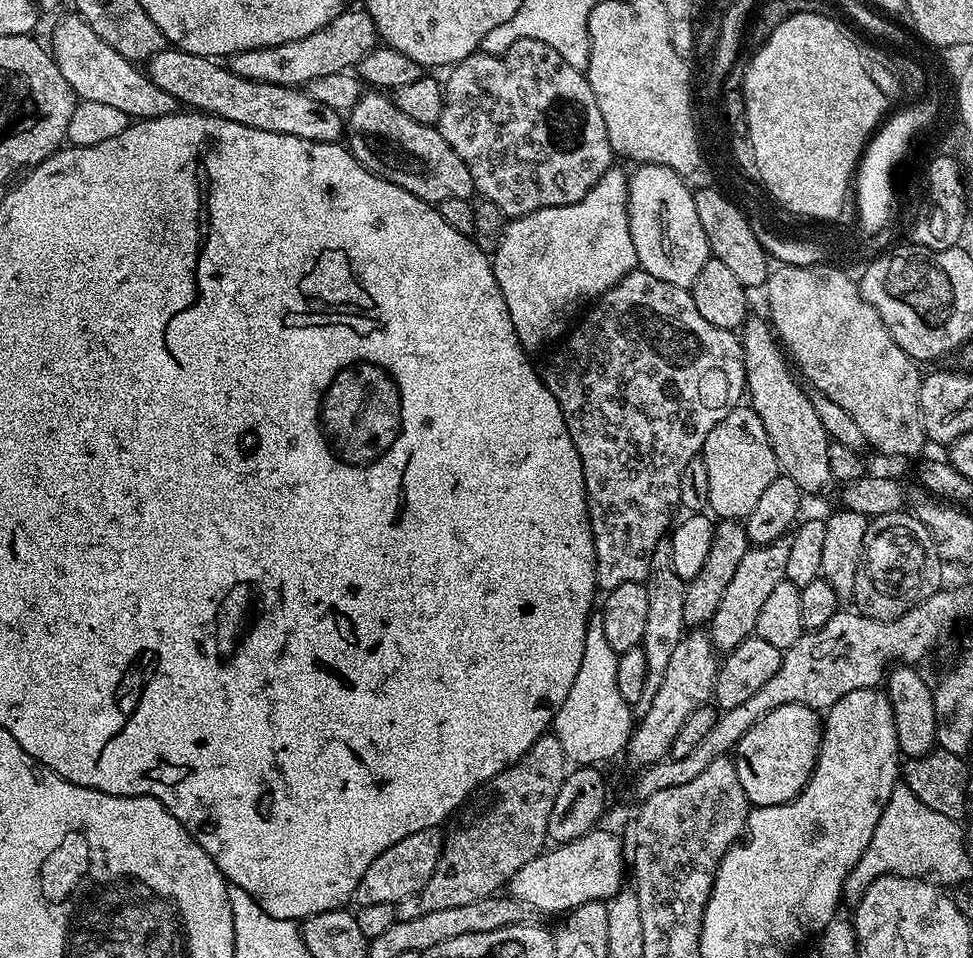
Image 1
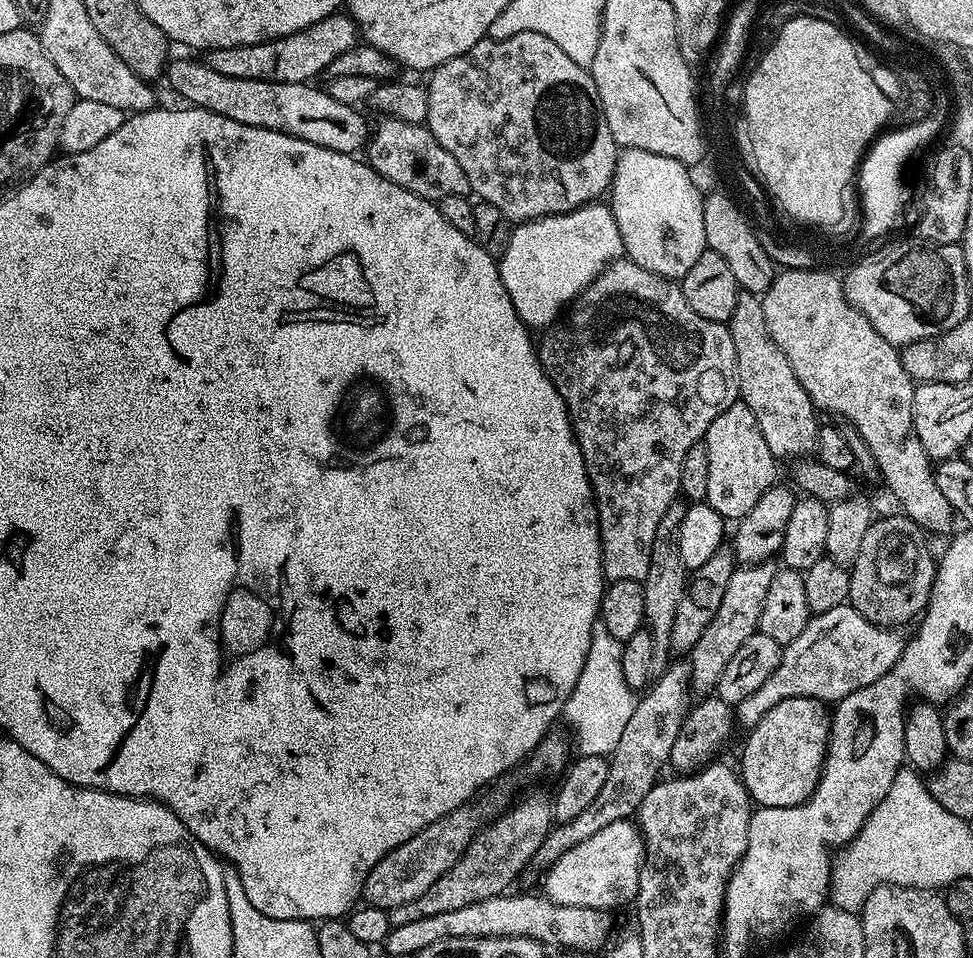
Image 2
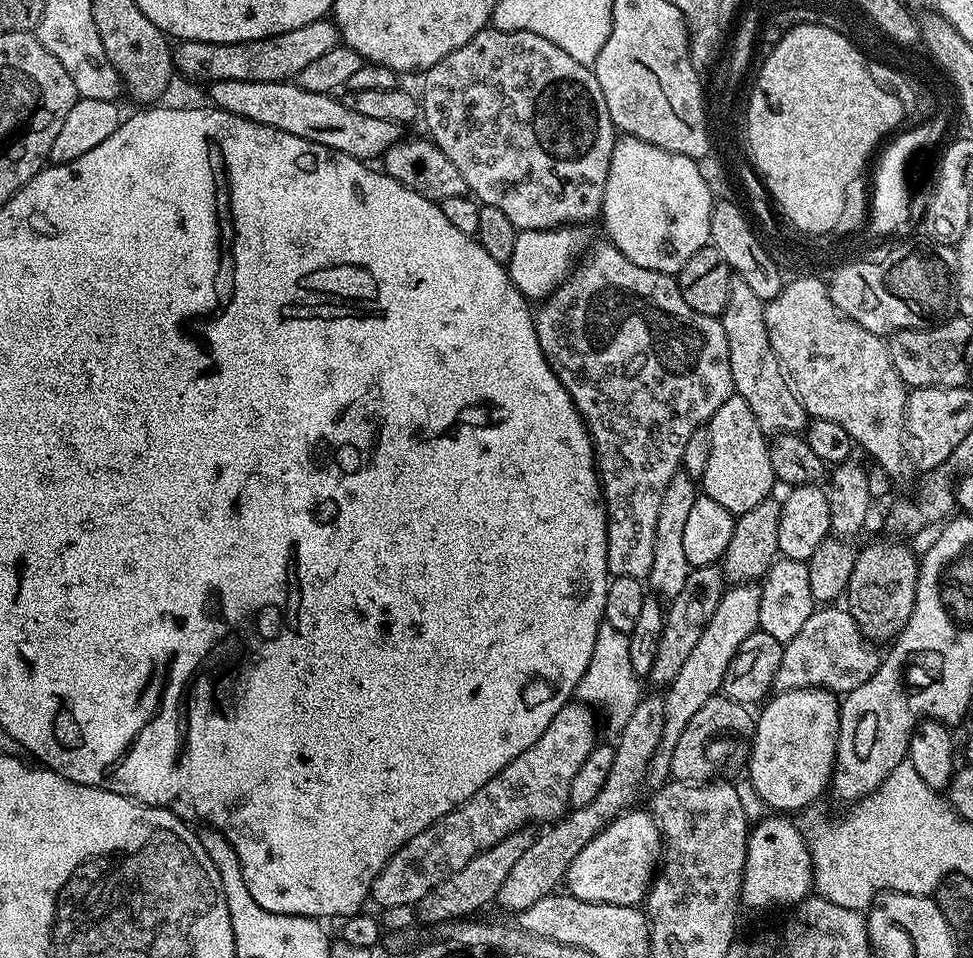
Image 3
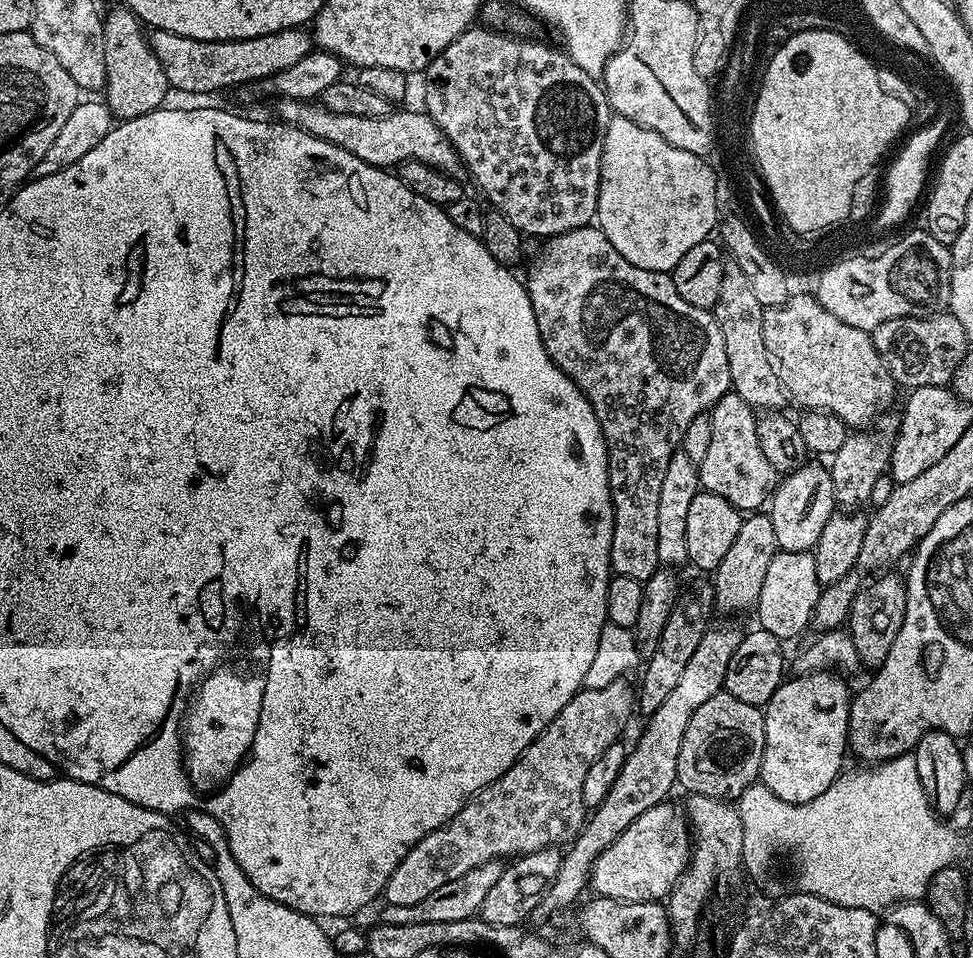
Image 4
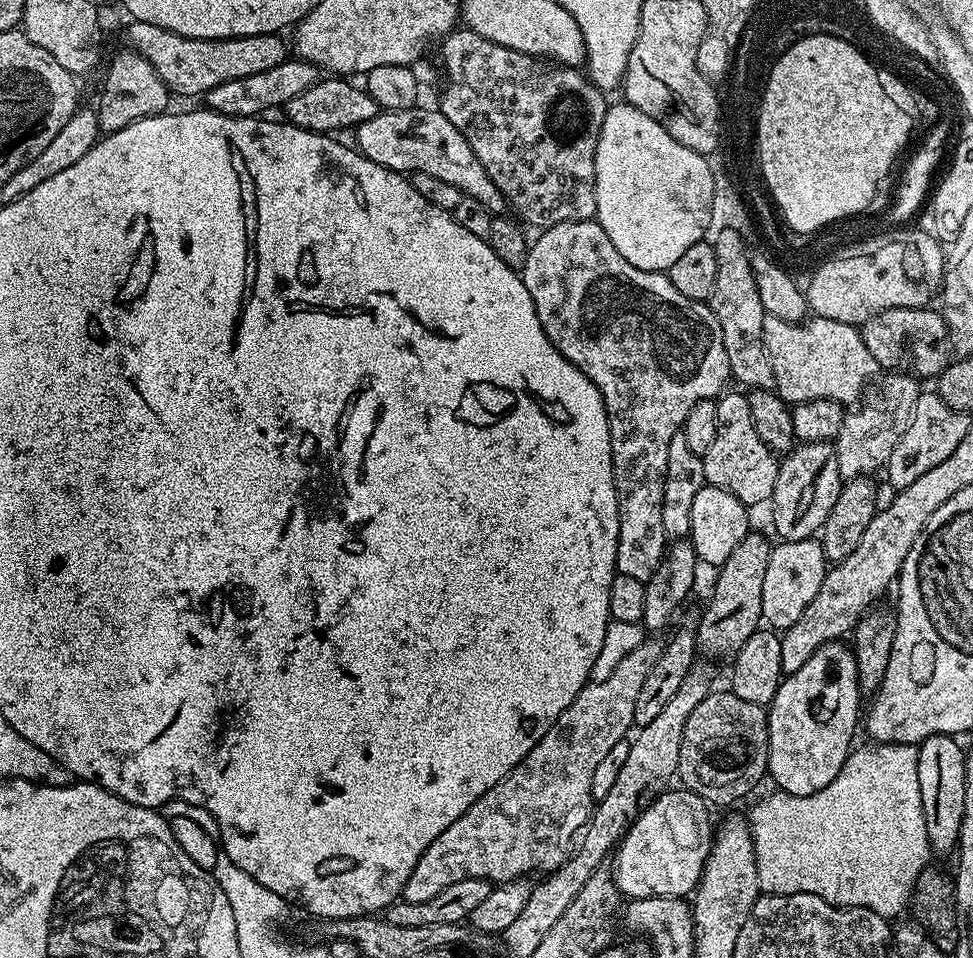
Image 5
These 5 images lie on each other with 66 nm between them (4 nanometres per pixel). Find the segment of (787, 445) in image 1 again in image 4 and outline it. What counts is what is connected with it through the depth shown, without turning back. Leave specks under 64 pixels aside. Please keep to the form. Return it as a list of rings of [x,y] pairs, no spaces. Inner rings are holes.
[[[725,263],[722,274],[722,290],[714,315],[722,330],[722,343],[726,346],[726,362],[730,362],[731,391],[738,393],[754,410],[780,410],[786,404],[780,376],[776,372],[770,354],[766,350],[766,338],[762,338],[762,314],[764,307],[758,302],[746,274],[734,263]]]

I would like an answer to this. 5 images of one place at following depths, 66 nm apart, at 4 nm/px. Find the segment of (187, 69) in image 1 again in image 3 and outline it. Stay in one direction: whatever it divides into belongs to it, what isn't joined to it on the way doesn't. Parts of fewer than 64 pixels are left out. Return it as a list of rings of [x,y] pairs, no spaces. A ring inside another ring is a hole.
[[[213,80],[207,88],[208,96],[212,99],[209,101],[222,112],[277,128],[310,142],[318,142],[330,150],[353,156],[355,160],[372,162],[375,156],[376,159],[383,157],[401,139],[401,125],[358,114],[358,110],[351,103],[343,104],[336,100],[340,98],[332,94],[314,94],[310,90],[302,90],[296,82]]]

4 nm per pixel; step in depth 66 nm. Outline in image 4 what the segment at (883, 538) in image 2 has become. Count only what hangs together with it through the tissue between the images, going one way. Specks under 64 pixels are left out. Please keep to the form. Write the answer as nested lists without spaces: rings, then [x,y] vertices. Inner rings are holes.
[[[880,574],[863,585],[856,593],[850,606],[850,614],[846,621],[846,631],[854,642],[854,650],[858,650],[858,658],[866,669],[881,668],[886,662],[886,654],[890,654],[890,646],[894,646],[894,638],[898,638],[898,630],[902,630],[902,622],[906,618],[907,583],[896,576]]]

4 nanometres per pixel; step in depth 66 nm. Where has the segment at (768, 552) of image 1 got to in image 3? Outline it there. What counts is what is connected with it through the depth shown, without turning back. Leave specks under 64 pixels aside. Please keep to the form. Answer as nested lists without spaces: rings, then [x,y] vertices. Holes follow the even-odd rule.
[[[732,584],[725,591],[724,597],[718,602],[718,610],[714,610],[714,618],[702,630],[702,638],[694,645],[694,651],[686,658],[682,670],[678,670],[678,678],[669,684],[664,701],[664,729],[660,748],[654,754],[648,765],[647,779],[653,780],[653,785],[660,786],[669,779],[672,771],[672,751],[678,746],[678,738],[682,738],[682,730],[686,730],[686,722],[710,702],[710,698],[723,689],[726,666],[730,666],[730,658],[738,654],[738,646],[750,638],[750,634],[758,631],[758,606],[760,605],[760,584]]]

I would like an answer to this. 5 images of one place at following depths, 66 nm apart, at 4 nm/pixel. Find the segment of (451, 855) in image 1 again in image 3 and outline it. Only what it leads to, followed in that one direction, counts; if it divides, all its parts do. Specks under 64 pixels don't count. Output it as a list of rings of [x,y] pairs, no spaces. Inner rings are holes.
[[[521,830],[490,846],[484,852],[479,852],[474,858],[470,858],[470,862],[466,862],[466,866],[462,866],[462,870],[438,882],[438,886],[434,886],[434,890],[430,890],[417,904],[383,909],[383,927],[387,931],[389,928],[392,932],[400,932],[403,928],[414,927],[415,924],[435,926],[473,917],[479,908],[486,907],[488,903],[491,905],[495,901],[498,890],[502,890],[502,882],[506,882],[506,877],[514,867],[514,862],[518,862],[518,858],[522,858],[522,854],[526,854],[526,850],[532,845],[534,836],[530,833],[531,831]]]

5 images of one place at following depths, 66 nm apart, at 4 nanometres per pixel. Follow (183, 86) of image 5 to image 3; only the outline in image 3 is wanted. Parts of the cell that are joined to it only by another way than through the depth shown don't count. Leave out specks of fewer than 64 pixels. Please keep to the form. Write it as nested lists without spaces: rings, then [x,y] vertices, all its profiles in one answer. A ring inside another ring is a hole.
[[[325,18],[312,24],[298,26],[298,30],[286,30],[286,34],[271,36],[265,40],[243,40],[237,44],[215,44],[186,40],[174,48],[174,68],[177,73],[192,80],[249,80],[250,82],[288,82],[299,77],[310,62],[322,58],[338,46],[335,23]]]

